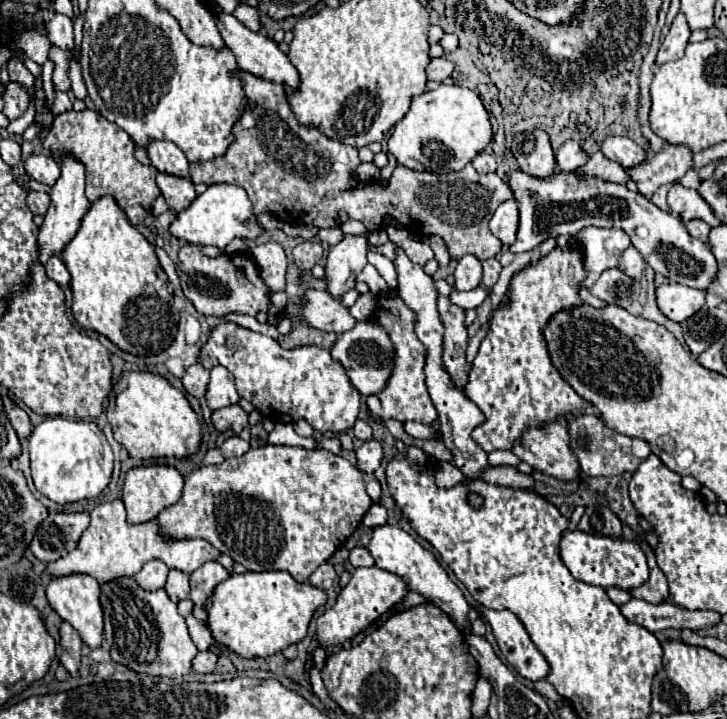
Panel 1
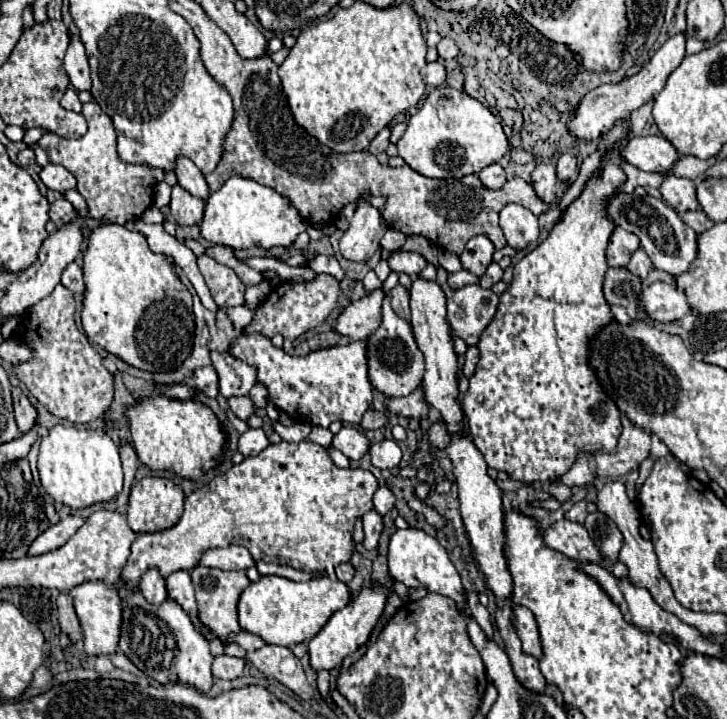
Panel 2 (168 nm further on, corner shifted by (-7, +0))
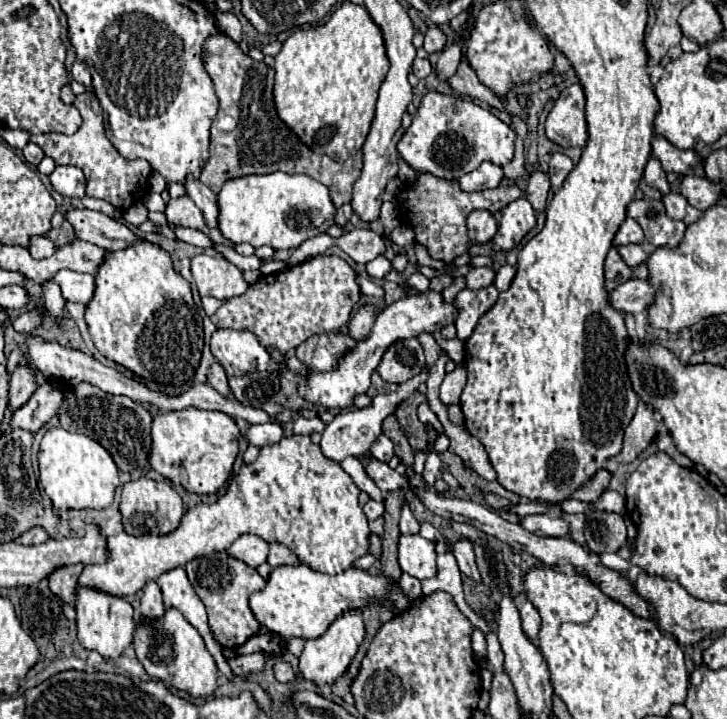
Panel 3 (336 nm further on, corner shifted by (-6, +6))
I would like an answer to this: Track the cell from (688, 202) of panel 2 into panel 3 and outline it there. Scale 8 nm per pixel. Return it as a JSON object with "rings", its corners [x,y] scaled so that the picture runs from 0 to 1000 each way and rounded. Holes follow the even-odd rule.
{"rings":[[[901,218],[893,221],[893,227],[887,232],[887,241],[884,241],[884,249],[893,260],[906,263],[912,271],[920,268],[920,252],[917,252],[917,243],[915,243],[906,221],[901,221]]]}

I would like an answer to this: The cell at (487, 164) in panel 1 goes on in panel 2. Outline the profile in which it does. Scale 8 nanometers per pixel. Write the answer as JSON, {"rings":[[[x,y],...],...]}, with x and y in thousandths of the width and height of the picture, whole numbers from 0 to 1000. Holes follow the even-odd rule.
{"rings":[[[677,227],[677,229],[666,232],[657,241],[657,246],[666,255],[666,260],[671,260],[671,263],[688,263],[688,257],[693,257],[693,252],[696,252],[696,238],[691,235],[688,227]]]}

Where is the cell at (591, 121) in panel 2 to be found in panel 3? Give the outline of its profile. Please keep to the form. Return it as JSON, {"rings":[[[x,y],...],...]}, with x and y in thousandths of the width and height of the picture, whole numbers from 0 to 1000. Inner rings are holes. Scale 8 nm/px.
{"rings":[[[796,115],[772,127],[750,166],[750,188],[769,204],[805,204],[807,171],[802,160],[802,124]]]}

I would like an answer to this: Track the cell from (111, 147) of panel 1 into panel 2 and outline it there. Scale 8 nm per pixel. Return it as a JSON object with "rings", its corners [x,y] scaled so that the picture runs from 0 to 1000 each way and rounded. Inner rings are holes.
{"rings":[[[132,140],[116,146],[116,163],[121,168],[121,182],[110,193],[88,193],[63,185],[52,199],[63,207],[66,221],[91,232],[107,252],[107,268],[118,277],[124,302],[149,310],[173,310],[179,305],[193,305],[195,296],[209,285],[212,263],[226,249],[223,235],[204,229],[171,227],[160,213],[160,182],[154,166],[138,152]]]}

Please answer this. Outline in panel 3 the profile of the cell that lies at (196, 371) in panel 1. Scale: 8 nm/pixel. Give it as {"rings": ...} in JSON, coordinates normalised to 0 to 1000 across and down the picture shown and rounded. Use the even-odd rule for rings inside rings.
{"rings":[[[293,505],[290,513],[287,513],[287,522],[285,522],[285,530],[290,538],[296,538],[296,544],[301,544],[304,549],[315,549],[318,541],[315,541],[315,533],[312,533],[312,522],[309,522],[309,513],[301,508],[301,505]]]}

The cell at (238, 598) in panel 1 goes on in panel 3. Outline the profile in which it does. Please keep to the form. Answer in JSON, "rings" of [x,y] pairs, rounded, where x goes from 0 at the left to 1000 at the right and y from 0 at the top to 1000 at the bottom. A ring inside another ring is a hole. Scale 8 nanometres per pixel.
{"rings":[[[409,783],[409,786],[392,786],[376,791],[367,805],[367,816],[362,822],[348,825],[343,833],[345,847],[356,861],[356,866],[389,889],[400,889],[400,886],[436,889],[475,850],[497,847],[508,839],[524,841],[530,836],[541,841],[543,853],[552,853],[568,839],[579,839],[582,830],[563,833],[549,816],[549,811],[538,808],[530,800],[510,800],[499,791],[483,789],[466,800],[447,800],[431,794],[420,783]]]}

